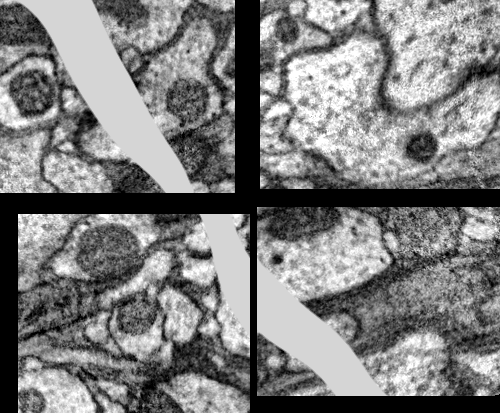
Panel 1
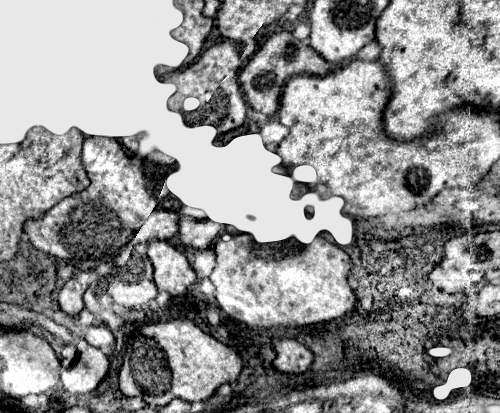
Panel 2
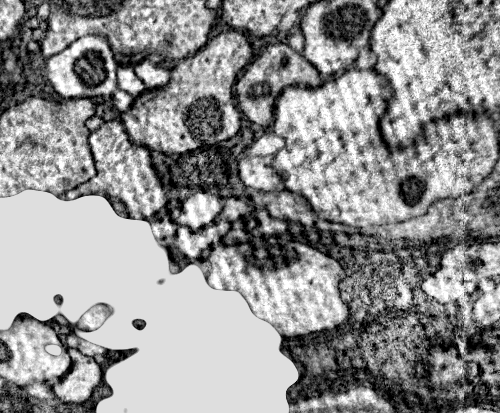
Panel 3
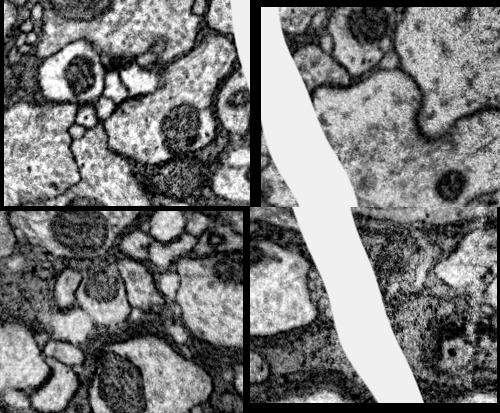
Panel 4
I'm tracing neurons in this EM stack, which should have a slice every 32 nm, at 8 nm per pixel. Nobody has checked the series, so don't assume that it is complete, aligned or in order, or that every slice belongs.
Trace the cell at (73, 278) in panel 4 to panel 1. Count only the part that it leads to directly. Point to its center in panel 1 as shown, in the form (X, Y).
(97, 332)

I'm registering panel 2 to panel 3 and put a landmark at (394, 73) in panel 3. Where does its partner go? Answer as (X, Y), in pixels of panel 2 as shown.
(400, 62)

